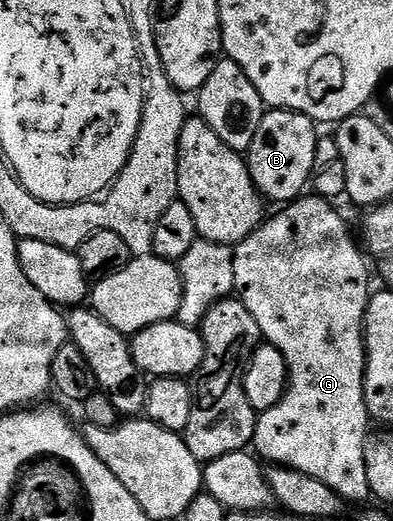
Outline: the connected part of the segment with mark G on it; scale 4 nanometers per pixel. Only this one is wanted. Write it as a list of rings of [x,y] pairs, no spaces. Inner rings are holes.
[[[303,197],[300,199],[295,199],[293,203],[287,203],[281,208],[282,211],[279,215],[274,215],[265,220],[261,227],[258,227],[251,233],[251,235],[246,238],[242,243],[237,244],[233,248],[234,253],[234,291],[240,296],[242,304],[248,309],[248,313],[252,313],[252,317],[256,317],[256,325],[260,325],[262,330],[262,338],[265,342],[271,343],[276,349],[280,349],[280,353],[284,357],[284,361],[288,365],[288,371],[290,373],[290,382],[284,393],[284,397],[280,402],[277,403],[272,409],[261,412],[258,416],[258,424],[256,425],[256,433],[254,434],[253,446],[257,447],[286,447],[286,459],[284,459],[285,466],[293,467],[295,471],[300,473],[308,473],[312,477],[316,477],[320,481],[324,481],[324,485],[328,485],[332,489],[336,489],[338,494],[342,496],[343,500],[349,501],[350,499],[354,503],[362,503],[365,499],[369,500],[371,498],[370,493],[370,482],[368,481],[368,473],[366,472],[366,440],[368,438],[368,432],[372,427],[372,420],[370,418],[370,410],[366,407],[366,310],[370,304],[370,296],[372,294],[372,288],[370,288],[370,267],[366,264],[367,256],[364,254],[363,248],[360,246],[358,248],[358,243],[356,240],[350,236],[350,227],[348,224],[342,220],[342,215],[337,211],[335,204],[328,199],[319,199],[317,197]]]

